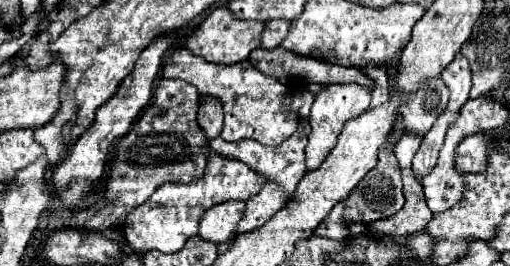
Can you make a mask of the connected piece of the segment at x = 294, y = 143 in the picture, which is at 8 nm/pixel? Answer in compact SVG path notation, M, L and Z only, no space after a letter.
M301 119L299 121L299 129L285 143L281 143L279 147L263 147L261 143L255 143L253 139L251 141L249 139L243 139L239 143L227 143L221 137L215 137L215 139L209 141L209 147L213 151L217 151L217 153L221 153L221 155L225 155L229 159L239 159L239 161L247 163L259 175L265 175L269 179L269 183L265 183L263 189L247 201L247 207L243 211L243 219L239 221L239 227L235 229L235 235L253 231L253 229L261 227L263 223L267 223L287 203L289 195L293 195L297 183L307 173L307 169L305 169L307 137L309 137L309 121L307 119Z

